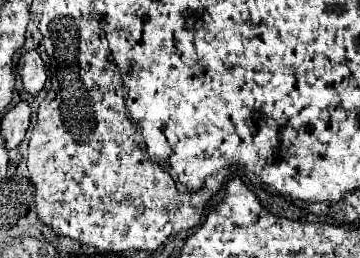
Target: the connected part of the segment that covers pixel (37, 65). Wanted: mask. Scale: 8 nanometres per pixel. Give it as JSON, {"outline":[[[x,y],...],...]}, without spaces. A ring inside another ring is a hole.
{"outline":[[[27,50],[19,62],[17,62],[17,72],[23,80],[23,88],[37,96],[39,90],[45,86],[45,80],[47,80],[47,68],[45,68],[45,62],[41,60],[41,54],[37,50]]]}

